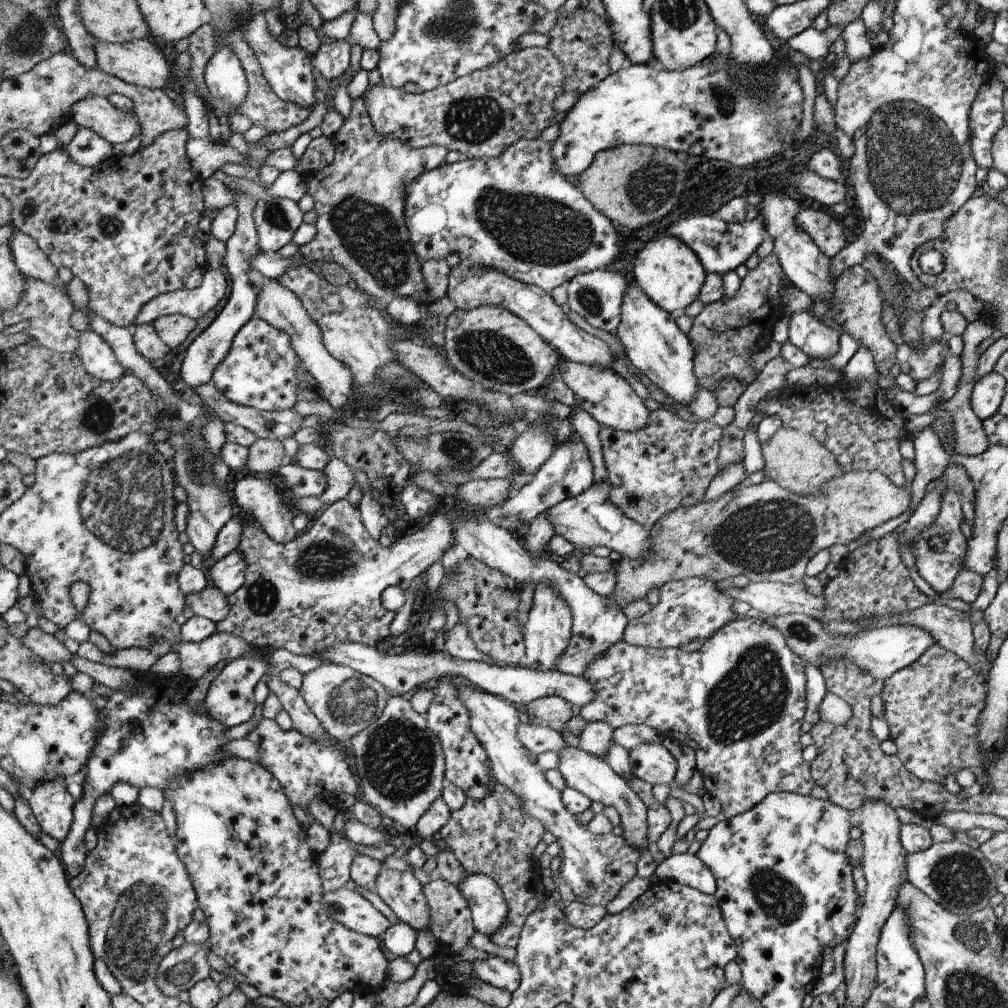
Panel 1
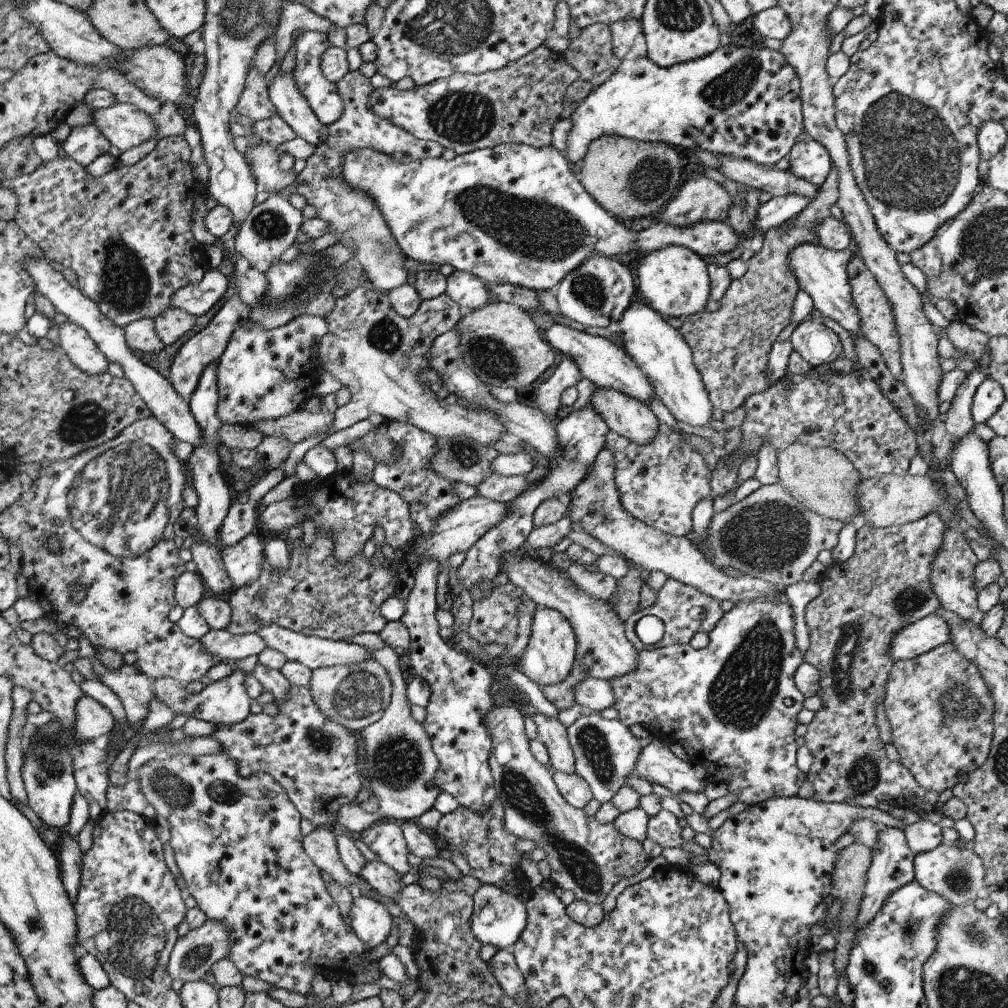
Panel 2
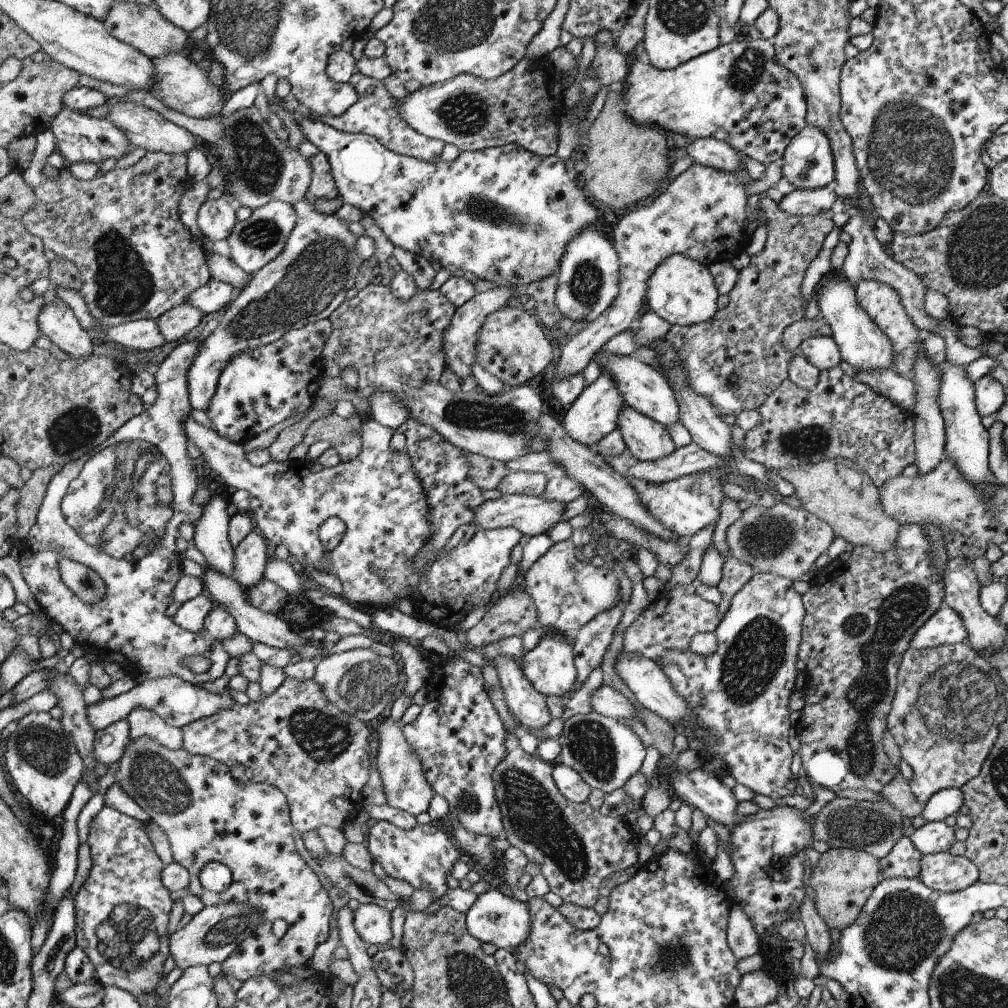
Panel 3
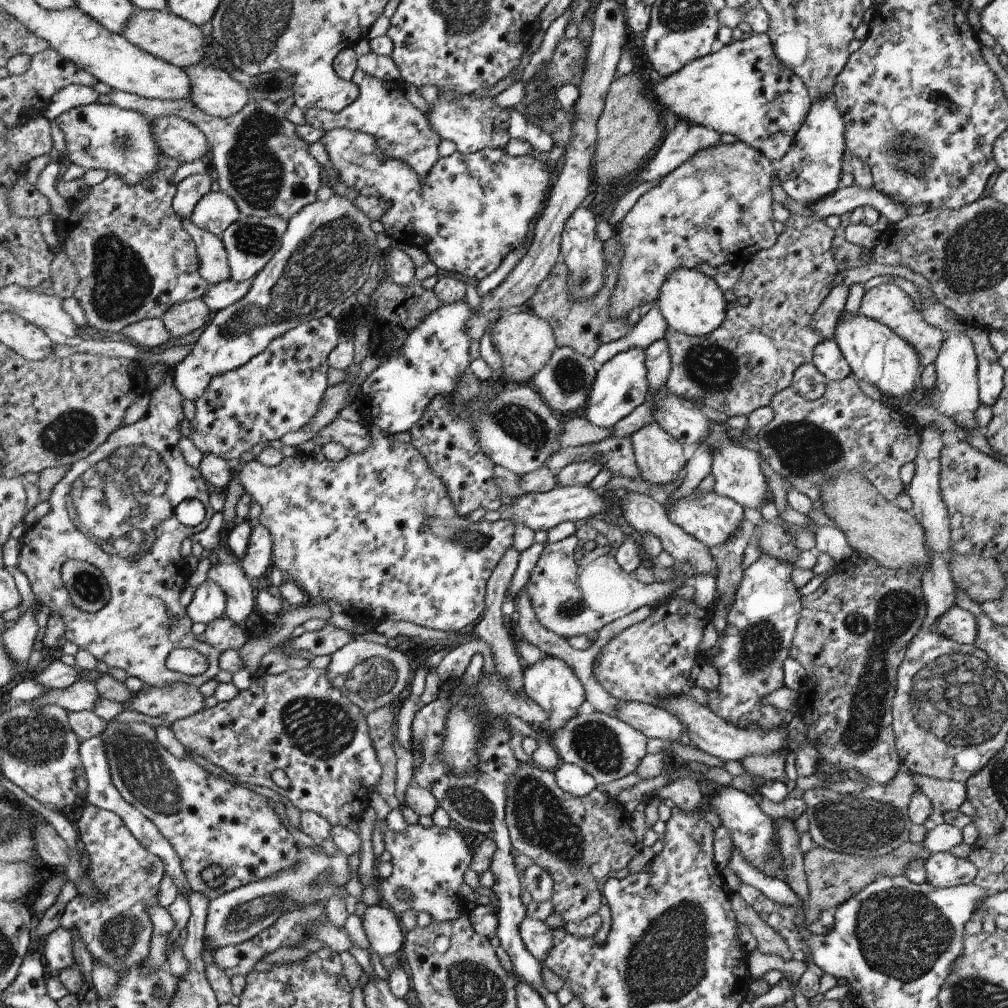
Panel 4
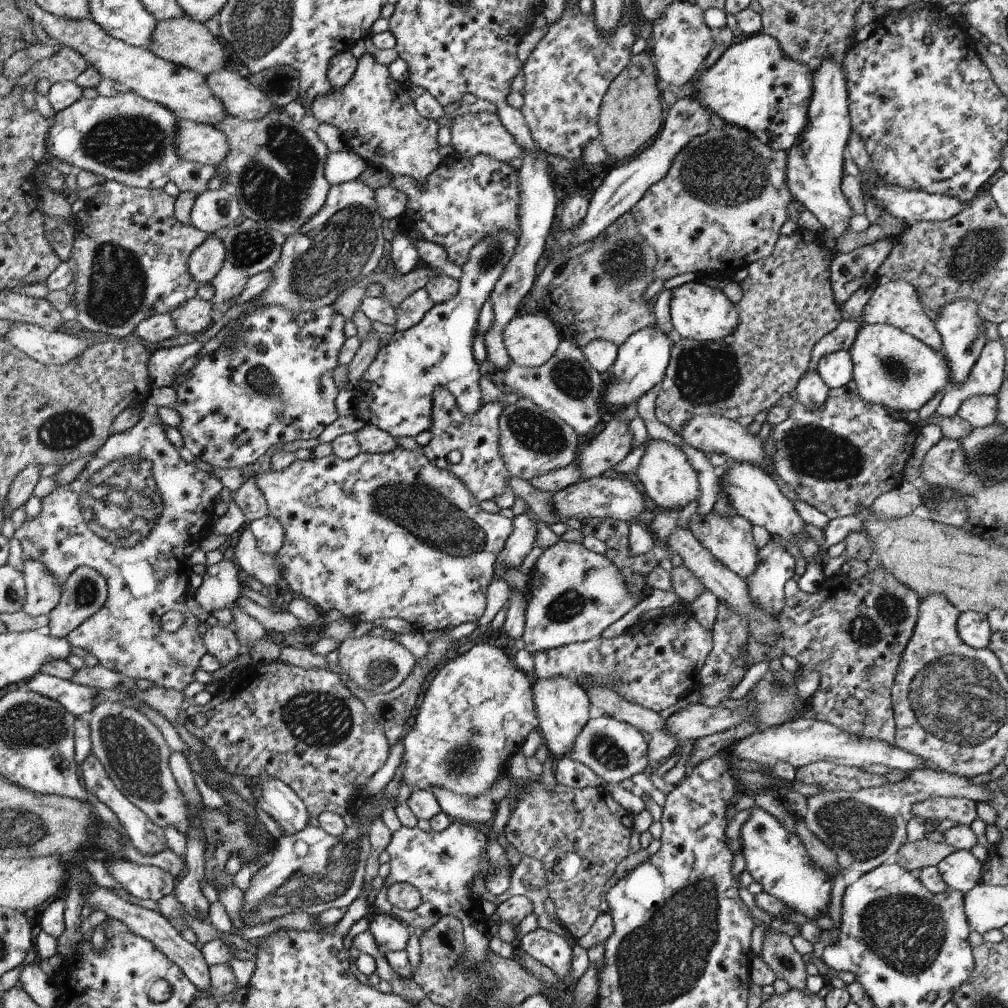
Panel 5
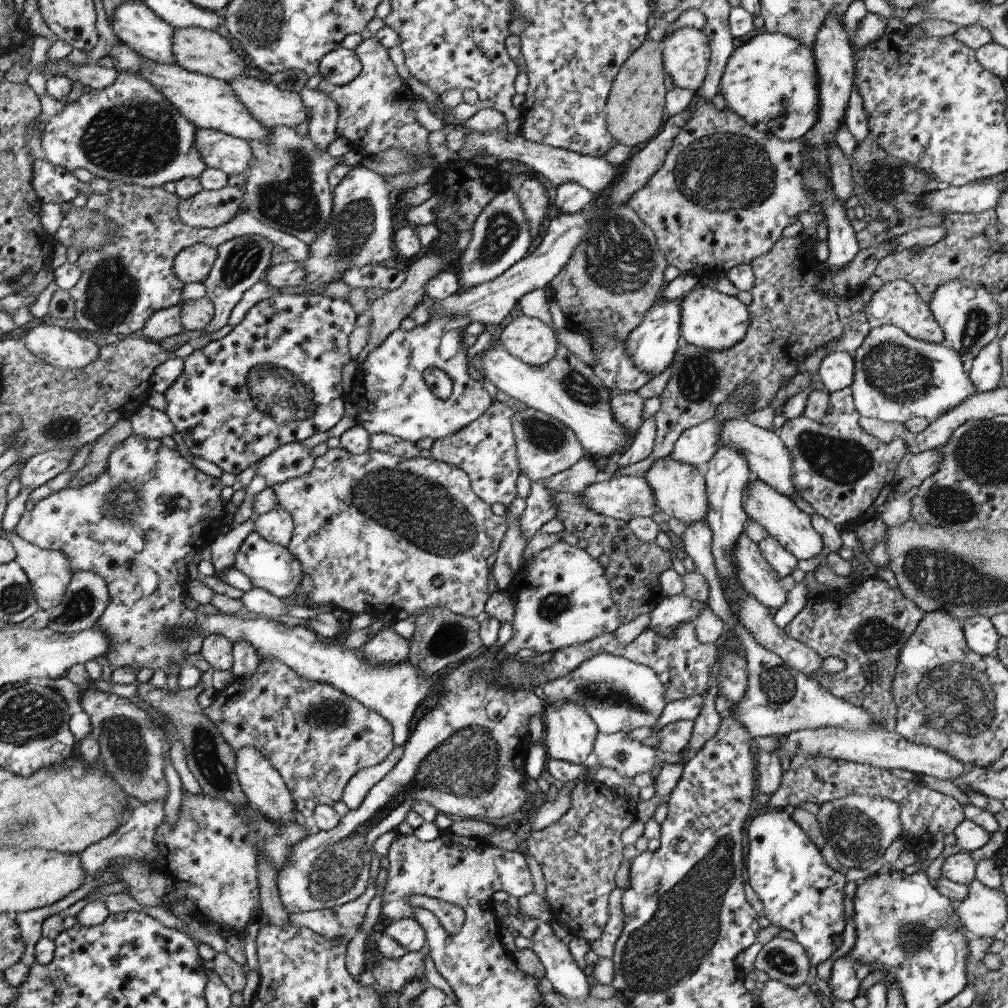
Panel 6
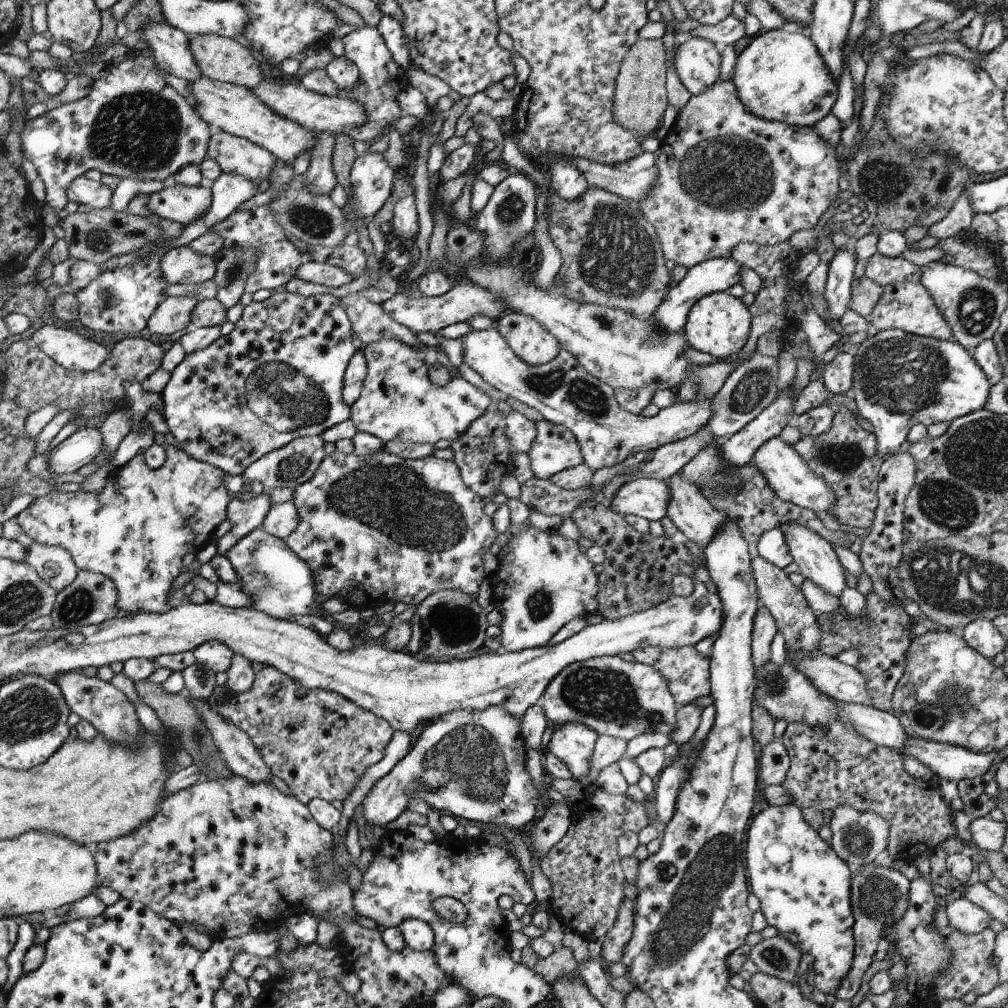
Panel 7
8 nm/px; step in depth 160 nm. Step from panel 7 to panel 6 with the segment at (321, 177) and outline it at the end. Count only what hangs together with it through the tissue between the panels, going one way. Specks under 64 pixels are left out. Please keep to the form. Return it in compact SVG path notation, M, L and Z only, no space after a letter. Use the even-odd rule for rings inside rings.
M308 89L299 92L306 105L309 119L309 137L321 151L327 151L328 144L337 138L338 105L324 92Z

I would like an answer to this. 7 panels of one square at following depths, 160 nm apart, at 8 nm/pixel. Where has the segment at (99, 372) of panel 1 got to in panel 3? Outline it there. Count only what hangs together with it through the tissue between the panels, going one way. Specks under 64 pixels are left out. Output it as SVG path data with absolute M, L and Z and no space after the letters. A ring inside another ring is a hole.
M60 299L39 311L40 330L69 354L72 359L85 359L94 352L95 339L79 323L73 310Z

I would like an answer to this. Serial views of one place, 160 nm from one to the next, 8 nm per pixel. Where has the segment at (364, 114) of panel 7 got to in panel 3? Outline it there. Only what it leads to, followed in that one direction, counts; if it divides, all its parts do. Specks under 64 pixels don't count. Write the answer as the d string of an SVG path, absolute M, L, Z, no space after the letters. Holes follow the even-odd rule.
M176 52L152 60L155 62L155 68L158 69L159 76L151 94L162 104L172 108L172 110L196 118L210 118L222 114L222 110L226 106L223 93L220 88L210 84L207 72L188 59L186 53L182 55Z

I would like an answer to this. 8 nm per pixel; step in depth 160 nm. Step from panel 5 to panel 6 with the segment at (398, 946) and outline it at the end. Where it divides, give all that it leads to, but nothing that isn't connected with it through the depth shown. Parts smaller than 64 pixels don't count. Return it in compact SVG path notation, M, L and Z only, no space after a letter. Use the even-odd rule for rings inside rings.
M403 918L397 921L382 922L378 930L379 934L393 938L407 953L422 951L422 946L427 941L424 928L414 919Z

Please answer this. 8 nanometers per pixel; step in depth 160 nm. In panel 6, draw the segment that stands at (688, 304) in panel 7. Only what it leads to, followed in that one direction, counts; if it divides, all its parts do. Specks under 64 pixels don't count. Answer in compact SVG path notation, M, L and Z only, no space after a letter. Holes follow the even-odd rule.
M683 298L676 301L660 301L654 303L652 308L644 315L642 322L628 335L625 340L627 355L640 372L647 373L652 378L662 374L670 364L674 363L678 352L680 340L680 303Z

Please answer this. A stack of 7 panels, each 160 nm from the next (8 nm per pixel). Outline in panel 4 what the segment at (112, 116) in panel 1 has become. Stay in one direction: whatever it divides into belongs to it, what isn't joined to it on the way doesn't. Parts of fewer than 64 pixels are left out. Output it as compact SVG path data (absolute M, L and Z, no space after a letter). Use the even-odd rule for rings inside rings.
M154 117L152 132L160 152L182 163L202 158L210 150L207 136L191 122L178 117Z

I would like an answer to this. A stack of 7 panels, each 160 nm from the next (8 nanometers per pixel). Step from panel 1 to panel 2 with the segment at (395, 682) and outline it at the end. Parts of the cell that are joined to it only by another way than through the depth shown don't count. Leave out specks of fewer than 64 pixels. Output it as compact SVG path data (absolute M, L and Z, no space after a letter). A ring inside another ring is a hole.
M277 624L265 627L261 625L261 629L256 634L260 635L260 638L264 640L268 647L284 654L288 661L302 663L312 670L334 665L359 665L361 662L374 659L372 658L372 652L364 646L349 641L323 639L315 636L309 637L305 634L279 627ZM584 677L573 688L573 693L575 701L585 709L585 712L600 712L612 706L615 701L610 681L596 677Z

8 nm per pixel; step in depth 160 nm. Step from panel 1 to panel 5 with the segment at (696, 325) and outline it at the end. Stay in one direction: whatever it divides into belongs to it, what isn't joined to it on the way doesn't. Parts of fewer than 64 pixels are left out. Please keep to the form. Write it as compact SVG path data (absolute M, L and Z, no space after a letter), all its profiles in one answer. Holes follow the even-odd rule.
M798 227L790 235L781 235L776 241L774 250L769 257L765 259L757 260L747 266L747 277L740 282L743 295L741 300L734 304L738 311L738 326L736 330L727 337L724 337L721 341L708 341L706 343L700 341L689 341L682 338L677 338L674 342L674 346L671 348L671 357L669 365L667 366L664 378L659 383L661 391L657 394L655 400L655 415L656 418L662 423L671 428L672 431L678 433L682 426L685 426L685 422L690 420L696 415L720 415L727 419L735 420L740 416L753 416L756 417L761 412L766 412L783 401L784 396L793 396L794 390L802 375L809 370L809 364L811 361L811 352L815 347L815 344L822 340L824 335L832 332L838 323L843 319L840 313L840 307L837 306L834 300L833 290L831 287L831 252L823 247L823 236L816 234L813 231Z

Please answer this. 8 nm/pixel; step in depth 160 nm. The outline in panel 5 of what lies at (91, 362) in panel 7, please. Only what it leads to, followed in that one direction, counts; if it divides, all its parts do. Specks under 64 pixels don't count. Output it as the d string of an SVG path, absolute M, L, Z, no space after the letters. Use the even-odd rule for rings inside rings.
M18 323L12 325L3 338L46 366L66 364L86 350L76 329L49 331L30 323Z

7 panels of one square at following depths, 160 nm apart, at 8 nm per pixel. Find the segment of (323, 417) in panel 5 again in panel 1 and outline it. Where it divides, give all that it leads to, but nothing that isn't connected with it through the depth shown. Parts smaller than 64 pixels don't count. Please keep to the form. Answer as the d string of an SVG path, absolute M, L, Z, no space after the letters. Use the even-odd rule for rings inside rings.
M250 319L235 336L230 354L216 368L211 381L229 401L261 411L281 411L291 409L296 402L296 396L299 396L296 366L298 366L298 354L291 344L289 334L274 328L264 319Z

